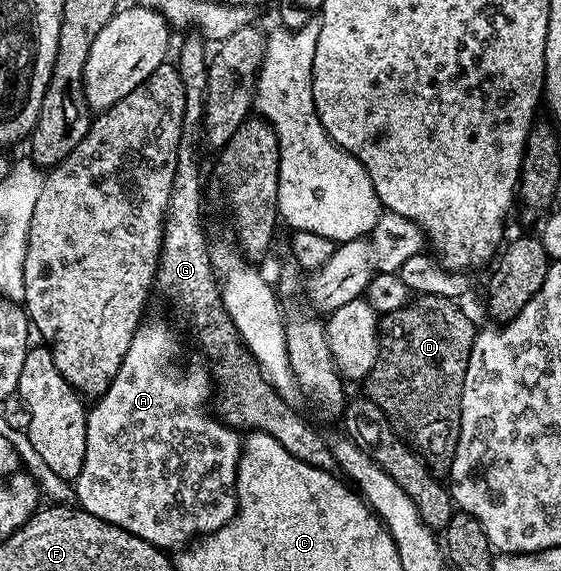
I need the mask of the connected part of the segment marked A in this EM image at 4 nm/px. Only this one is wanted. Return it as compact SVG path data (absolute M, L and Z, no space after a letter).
M147 320L140 325L139 331L133 336L133 344L129 344L129 352L125 352L125 360L121 360L121 368L117 376L113 376L107 391L94 399L93 405L87 412L85 464L73 483L74 497L82 509L109 524L117 524L117 528L125 528L125 532L133 532L133 536L141 536L141 540L160 548L186 547L208 534L216 534L222 526L231 522L235 511L239 508L239 498L235 495L235 481L239 471L239 456L243 453L244 439L238 429L228 426L216 415L215 419L207 411L207 401L210 398L212 401L213 398L213 374L206 365L204 366L199 362L186 362L183 359L183 342L179 339L178 332L169 323Z

